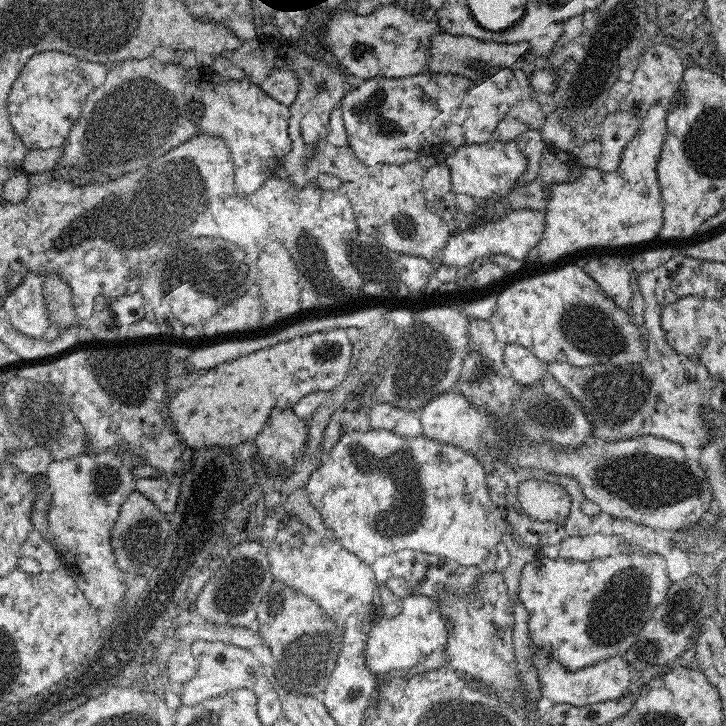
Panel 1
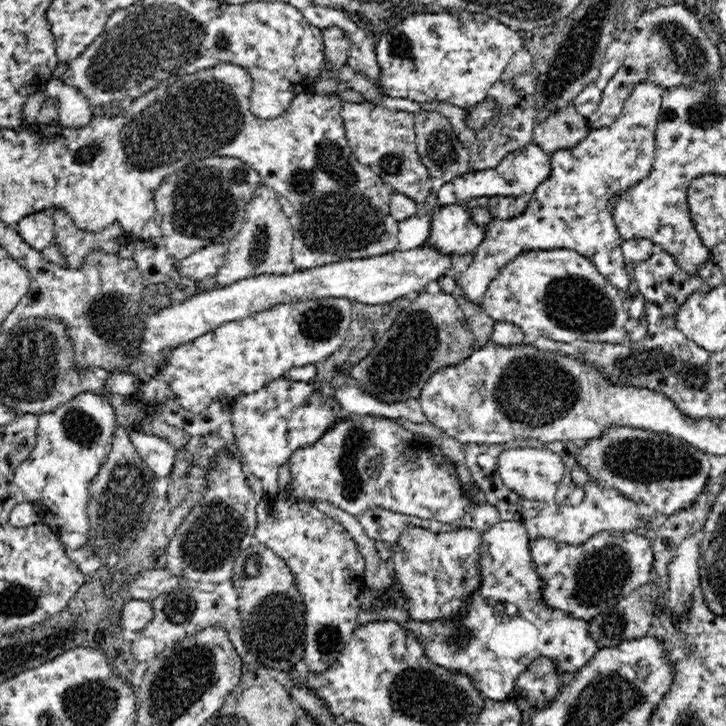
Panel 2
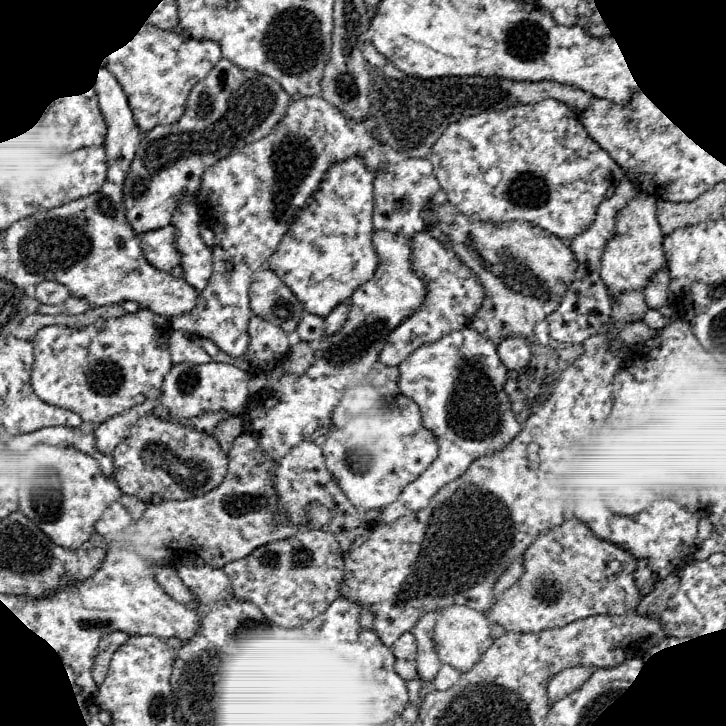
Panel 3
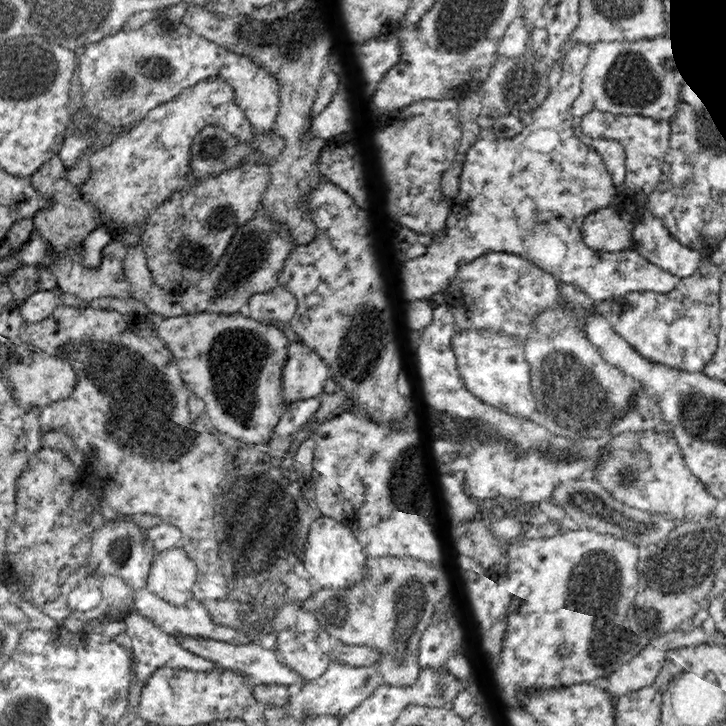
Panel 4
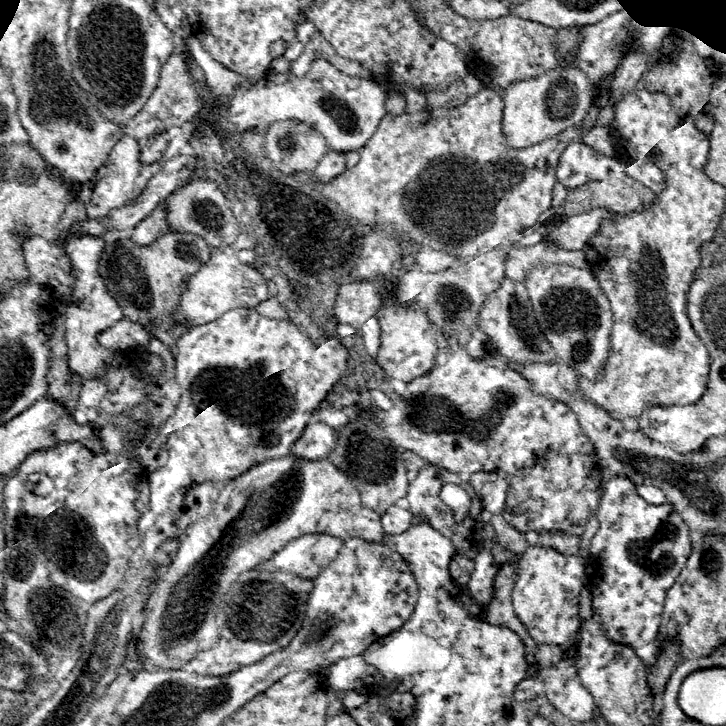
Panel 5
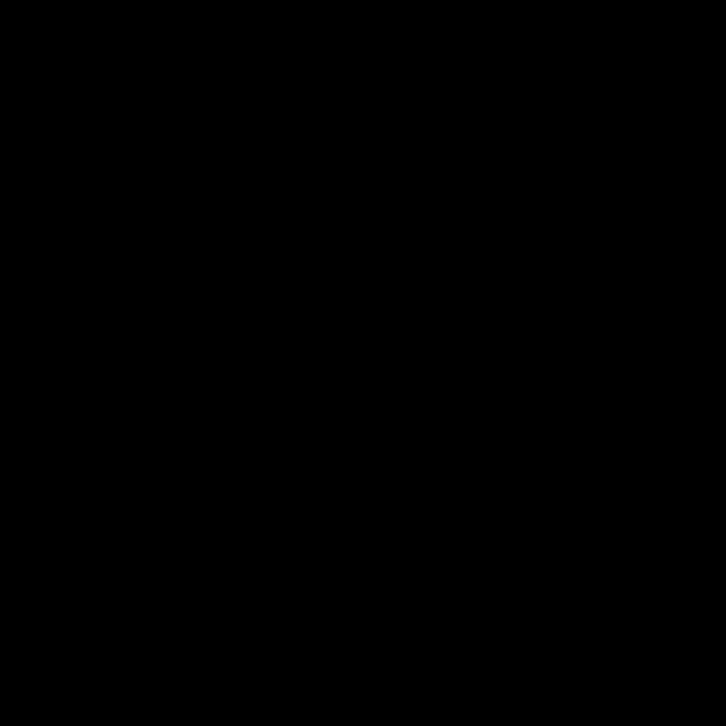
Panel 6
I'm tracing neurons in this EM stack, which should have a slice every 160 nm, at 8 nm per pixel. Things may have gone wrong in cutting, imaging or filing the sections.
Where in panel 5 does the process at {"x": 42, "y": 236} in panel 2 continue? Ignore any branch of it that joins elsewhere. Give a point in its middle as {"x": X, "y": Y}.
{"x": 577, "y": 164}

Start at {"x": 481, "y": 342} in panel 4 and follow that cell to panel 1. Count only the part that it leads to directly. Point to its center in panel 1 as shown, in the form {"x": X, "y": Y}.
{"x": 525, "y": 368}

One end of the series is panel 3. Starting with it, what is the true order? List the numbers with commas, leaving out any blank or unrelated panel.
3, 4, 5, 1, 2

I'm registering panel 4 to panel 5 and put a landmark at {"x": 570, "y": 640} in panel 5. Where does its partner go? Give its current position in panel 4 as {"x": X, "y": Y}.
{"x": 442, "y": 103}

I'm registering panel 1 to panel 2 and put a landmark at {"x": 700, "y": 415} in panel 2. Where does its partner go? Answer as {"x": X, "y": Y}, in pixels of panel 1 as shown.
{"x": 716, "y": 434}

